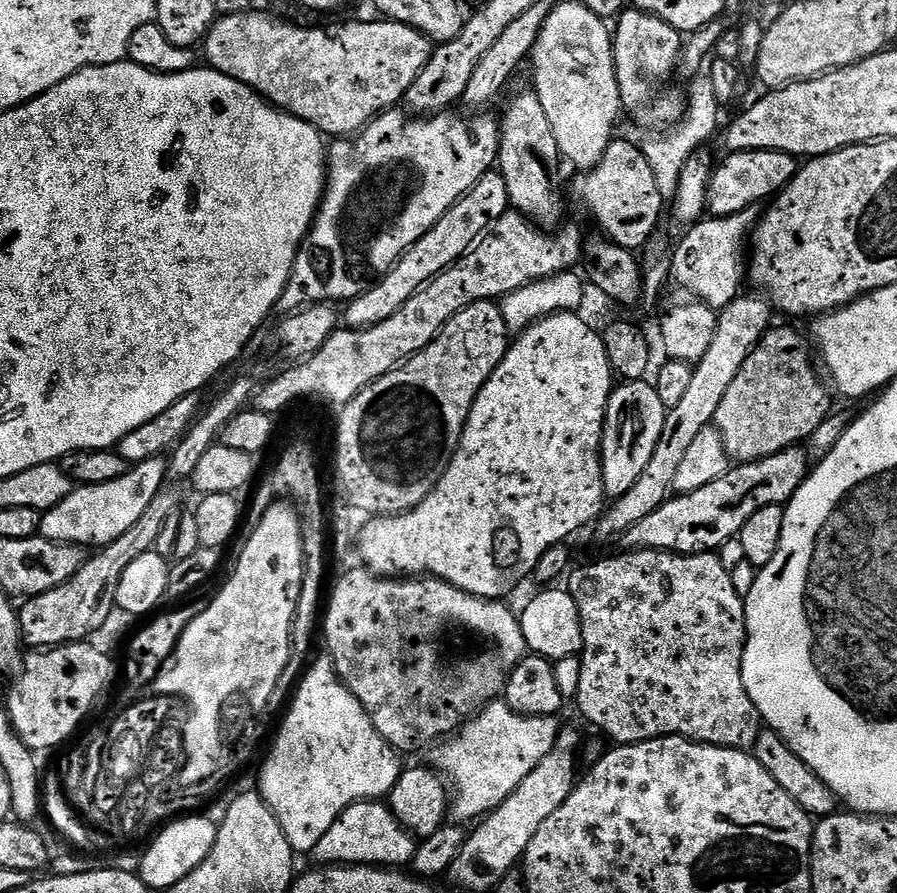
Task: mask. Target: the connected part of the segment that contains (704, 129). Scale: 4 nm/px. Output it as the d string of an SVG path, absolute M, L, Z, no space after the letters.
M706 74L695 77L686 92L685 112L683 118L673 125L667 132L660 134L641 143L650 170L654 173L654 180L658 185L658 192L665 200L676 196L678 178L681 177L682 168L689 158L699 151L714 134L718 126L718 111L720 105L714 96L714 86Z

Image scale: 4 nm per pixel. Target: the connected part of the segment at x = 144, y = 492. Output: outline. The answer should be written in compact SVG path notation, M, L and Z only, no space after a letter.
M157 458L129 467L128 472L122 474L122 478L114 478L114 482L73 487L72 493L62 498L58 506L41 515L39 535L45 536L48 540L54 540L58 544L79 544L89 549L92 547L92 550L99 550L106 544L113 544L115 540L122 538L122 534L126 534L126 530L130 530L130 526L134 526L134 522L138 522L138 517L146 510L146 506L154 502L154 498L165 487L167 474L167 463Z

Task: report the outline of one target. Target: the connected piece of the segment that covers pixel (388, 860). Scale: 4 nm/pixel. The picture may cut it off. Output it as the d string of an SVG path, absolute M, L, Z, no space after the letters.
M364 800L347 808L314 846L311 859L320 866L367 866L404 870L411 865L418 841L396 819L387 803Z

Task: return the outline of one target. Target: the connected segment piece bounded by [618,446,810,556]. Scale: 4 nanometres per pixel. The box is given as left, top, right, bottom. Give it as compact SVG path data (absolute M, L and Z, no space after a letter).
M797 446L794 448L787 448L782 450L778 454L774 454L770 458L762 458L761 460L755 460L749 464L736 464L735 466L729 467L728 471L722 474L722 478L714 478L714 482L706 482L706 486L702 486L702 490L694 490L690 494L681 496L679 494L673 495L668 499L665 504L658 506L658 510L654 510L654 514L648 515L647 518L642 518L642 522L638 522L638 526L630 526L630 530L626 530L618 537L619 547L624 550L639 550L641 548L653 548L659 552L679 552L681 556L693 556L695 552L716 552L720 550L720 547L727 542L728 539L739 537L742 526L746 526L746 522L750 522L750 518L754 518L757 508L765 508L766 506L774 506L775 504L784 506L787 505L788 501L792 499L792 495L804 485L804 479L808 477L810 471L810 456L803 447Z

